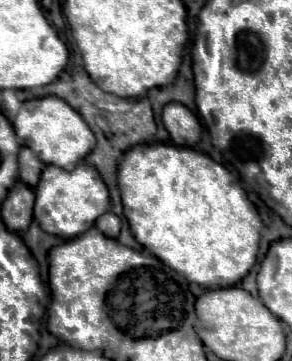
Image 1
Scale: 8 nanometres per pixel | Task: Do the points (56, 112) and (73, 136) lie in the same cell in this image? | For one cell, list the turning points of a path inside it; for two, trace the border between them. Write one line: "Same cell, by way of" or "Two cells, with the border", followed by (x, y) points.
Same cell, by way of (73, 117)

